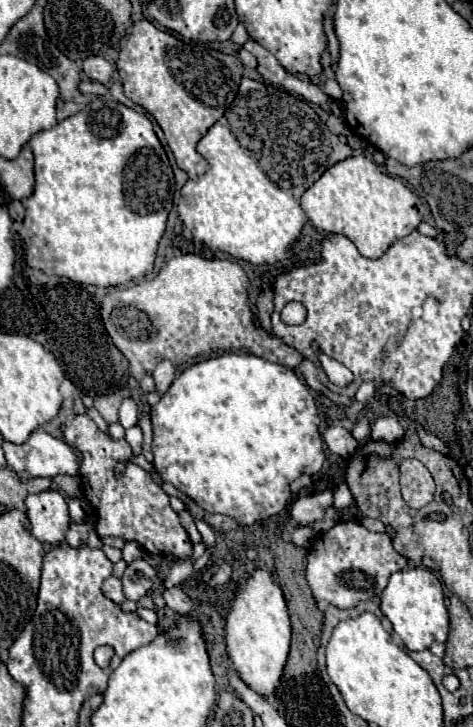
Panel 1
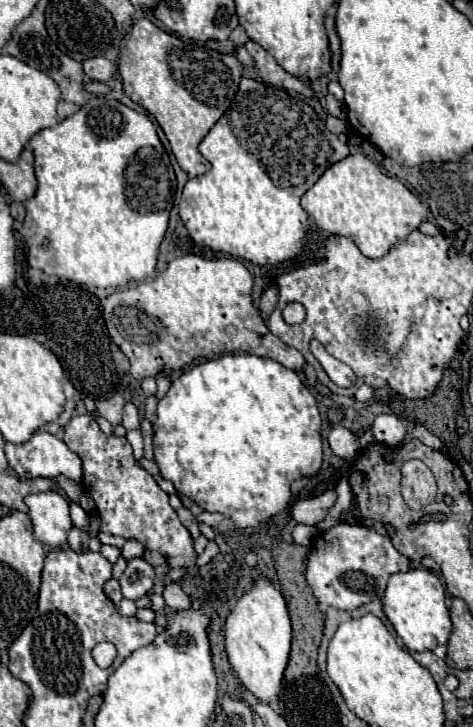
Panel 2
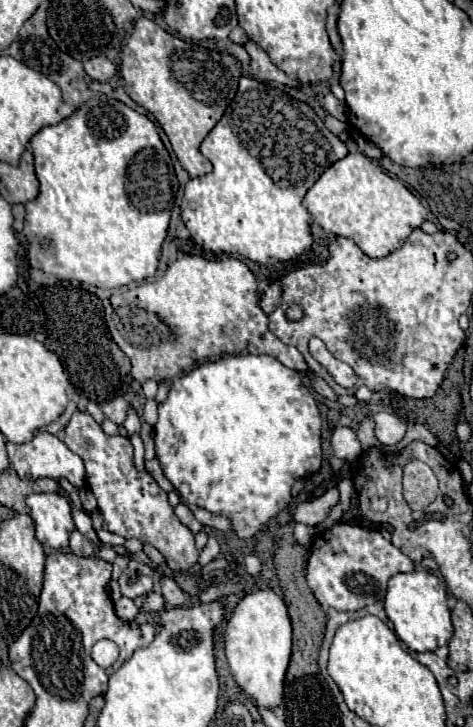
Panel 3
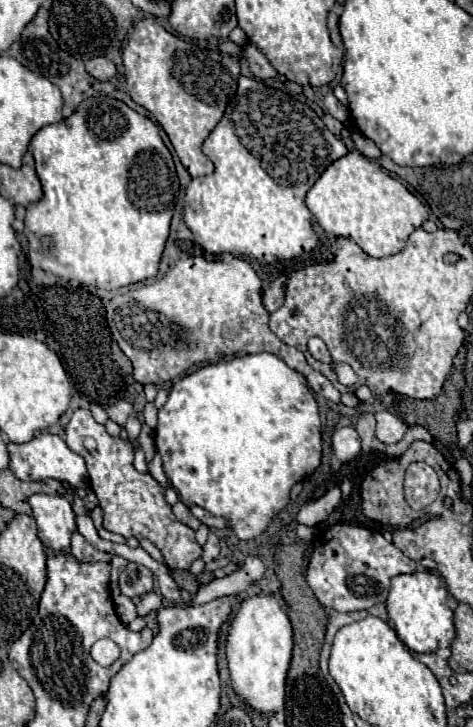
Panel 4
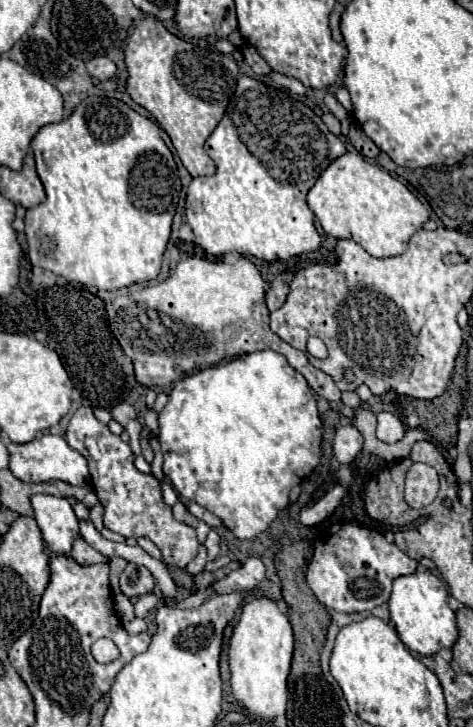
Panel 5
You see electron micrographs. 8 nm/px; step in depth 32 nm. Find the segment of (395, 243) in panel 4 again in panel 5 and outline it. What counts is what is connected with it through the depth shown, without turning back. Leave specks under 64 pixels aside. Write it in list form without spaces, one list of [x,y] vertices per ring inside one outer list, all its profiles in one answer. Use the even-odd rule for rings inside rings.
[[[346,152],[320,174],[308,192],[308,206],[330,236],[350,238],[376,258],[402,254],[410,236],[430,216],[426,206],[400,180],[358,152]]]

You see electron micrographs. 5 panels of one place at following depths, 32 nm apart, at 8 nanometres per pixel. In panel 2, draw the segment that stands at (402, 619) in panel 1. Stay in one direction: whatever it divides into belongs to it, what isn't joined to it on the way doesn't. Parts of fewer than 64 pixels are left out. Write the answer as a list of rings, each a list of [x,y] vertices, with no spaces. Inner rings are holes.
[[[412,568],[408,572],[392,574],[382,598],[382,608],[408,650],[424,652],[424,650],[432,650],[436,644],[448,642],[448,636],[452,632],[452,622],[446,608],[444,586],[440,578],[430,570]]]

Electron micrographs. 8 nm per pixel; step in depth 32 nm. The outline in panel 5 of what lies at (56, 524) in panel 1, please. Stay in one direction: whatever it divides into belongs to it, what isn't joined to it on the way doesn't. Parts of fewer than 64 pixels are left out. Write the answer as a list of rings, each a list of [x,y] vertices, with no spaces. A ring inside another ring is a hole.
[[[34,494],[30,504],[44,544],[56,554],[68,554],[72,550],[72,540],[78,534],[78,518],[70,502],[58,496]]]

